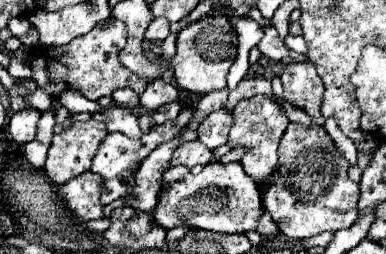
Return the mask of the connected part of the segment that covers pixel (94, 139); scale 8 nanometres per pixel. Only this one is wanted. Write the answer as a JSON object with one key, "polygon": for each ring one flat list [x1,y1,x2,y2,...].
{"polygon":[[95,120,78,122,71,130,53,136,43,166,47,178,53,184,61,186,67,184,71,178,90,170,91,160,105,136,105,126,97,124]]}

